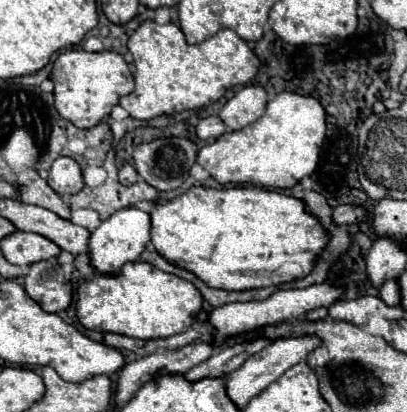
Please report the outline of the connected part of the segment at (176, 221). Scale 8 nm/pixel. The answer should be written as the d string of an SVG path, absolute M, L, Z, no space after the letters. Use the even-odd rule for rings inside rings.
M190 187L186 193L156 203L150 211L152 245L172 265L184 267L200 281L216 289L252 289L280 285L296 277L304 277L313 269L318 253L328 243L328 233L322 231L316 217L304 211L302 201L260 187Z

